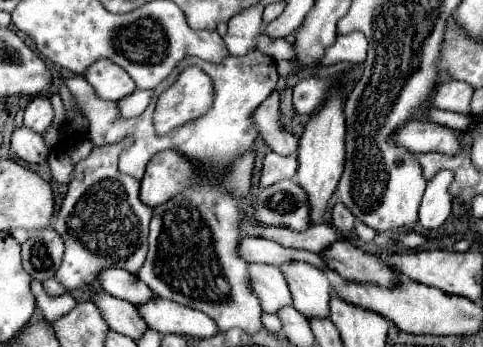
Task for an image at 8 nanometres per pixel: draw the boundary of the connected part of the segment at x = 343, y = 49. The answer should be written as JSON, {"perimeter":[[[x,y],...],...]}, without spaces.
{"perimeter":[[[360,32],[338,36],[336,42],[324,54],[322,66],[332,66],[336,62],[356,62],[356,64],[360,64],[366,58],[366,48],[368,48],[368,42],[366,42],[364,34],[360,34]]]}

